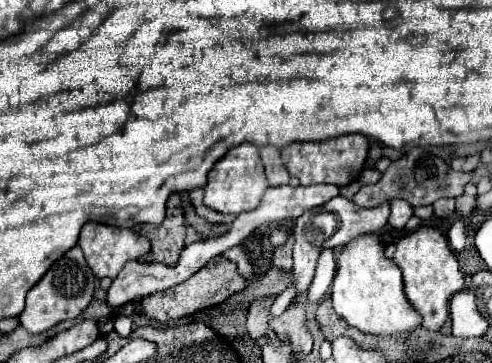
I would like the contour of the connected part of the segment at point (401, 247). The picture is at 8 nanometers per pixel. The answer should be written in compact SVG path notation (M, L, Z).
M420 227L404 235L396 243L396 253L392 261L402 269L406 297L424 317L422 327L428 331L438 331L450 317L450 299L464 289L464 273L460 271L458 259L448 247L446 237L438 227Z

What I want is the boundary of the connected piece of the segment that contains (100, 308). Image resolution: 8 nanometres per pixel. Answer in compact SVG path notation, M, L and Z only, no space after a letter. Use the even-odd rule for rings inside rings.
M94 299L80 315L82 315L82 319L102 319L102 317L110 317L114 311L112 309L108 309L108 305L104 303L104 301L98 301L98 299Z

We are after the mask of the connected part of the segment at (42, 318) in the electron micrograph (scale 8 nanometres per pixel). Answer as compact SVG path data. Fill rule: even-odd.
M72 247L66 251L48 271L46 275L28 291L26 309L20 315L20 325L30 333L42 333L54 327L64 319L74 319L90 301L94 293L94 275L80 251L80 247Z

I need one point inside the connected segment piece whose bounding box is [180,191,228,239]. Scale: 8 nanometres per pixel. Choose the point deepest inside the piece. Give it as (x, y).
(206, 229)

